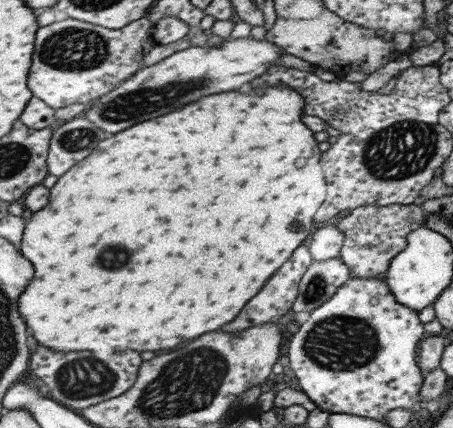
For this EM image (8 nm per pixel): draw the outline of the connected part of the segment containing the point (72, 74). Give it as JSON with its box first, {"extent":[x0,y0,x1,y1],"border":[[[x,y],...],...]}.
{"extent":[28,16,158,110],"border":[[[146,16],[122,29],[98,27],[98,25],[72,18],[40,27],[36,35],[36,47],[32,55],[32,69],[28,75],[28,87],[34,93],[34,97],[42,99],[46,105],[55,110],[72,105],[72,103],[86,104],[102,97],[143,67],[146,55],[158,45],[153,38],[153,27],[154,25]]]}

